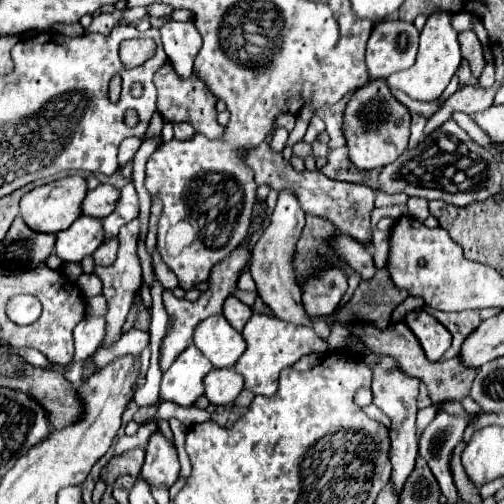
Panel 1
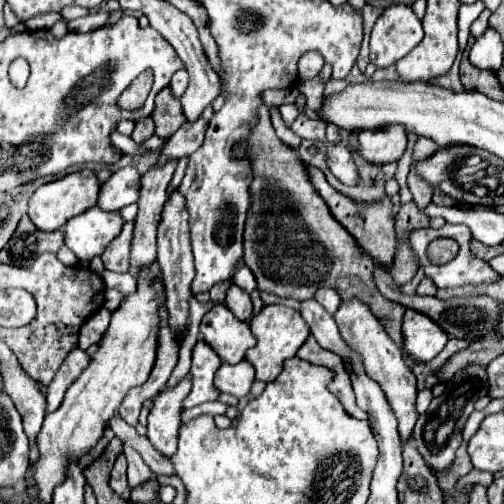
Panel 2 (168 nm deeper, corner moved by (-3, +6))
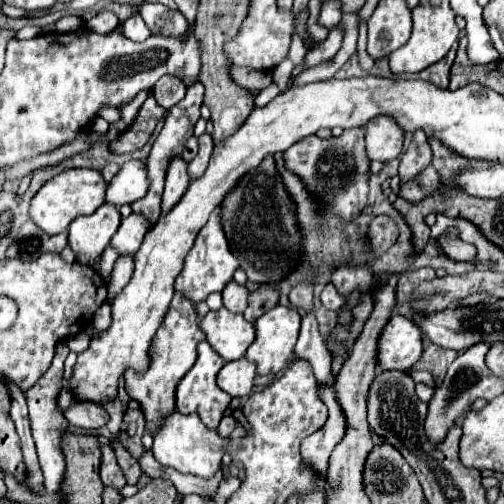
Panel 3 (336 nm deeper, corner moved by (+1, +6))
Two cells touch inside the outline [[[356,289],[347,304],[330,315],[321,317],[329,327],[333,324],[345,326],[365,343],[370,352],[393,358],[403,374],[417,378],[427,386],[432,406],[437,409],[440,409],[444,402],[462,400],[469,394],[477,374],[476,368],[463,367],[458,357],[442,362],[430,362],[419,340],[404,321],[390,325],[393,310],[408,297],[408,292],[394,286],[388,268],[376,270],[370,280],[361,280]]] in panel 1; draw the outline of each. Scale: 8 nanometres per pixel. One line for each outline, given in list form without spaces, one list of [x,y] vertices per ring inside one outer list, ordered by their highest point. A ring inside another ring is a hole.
[[[386,267],[376,270],[375,275],[370,280],[361,280],[356,289],[347,304],[341,306],[339,310],[332,312],[330,315],[321,317],[329,327],[333,326],[333,324],[345,326],[345,328],[351,328],[351,326],[355,325],[368,325],[372,328],[385,330],[390,326],[393,310],[408,297],[408,292],[399,290],[394,286]]]
[[[404,321],[390,325],[385,330],[372,328],[368,325],[355,325],[348,329],[365,343],[366,349],[369,349],[370,352],[393,358],[403,374],[419,379],[420,383],[427,386],[433,407],[440,409],[444,402],[454,401],[454,399],[462,400],[469,394],[477,369],[463,367],[458,357],[442,362],[430,362],[419,340],[407,324],[404,324]]]

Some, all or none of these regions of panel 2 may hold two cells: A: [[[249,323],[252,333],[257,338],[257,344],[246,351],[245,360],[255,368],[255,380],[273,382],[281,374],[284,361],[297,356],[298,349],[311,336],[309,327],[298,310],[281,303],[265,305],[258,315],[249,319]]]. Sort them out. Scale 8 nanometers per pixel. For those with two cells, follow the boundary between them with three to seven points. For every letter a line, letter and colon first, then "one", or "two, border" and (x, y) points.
A: one

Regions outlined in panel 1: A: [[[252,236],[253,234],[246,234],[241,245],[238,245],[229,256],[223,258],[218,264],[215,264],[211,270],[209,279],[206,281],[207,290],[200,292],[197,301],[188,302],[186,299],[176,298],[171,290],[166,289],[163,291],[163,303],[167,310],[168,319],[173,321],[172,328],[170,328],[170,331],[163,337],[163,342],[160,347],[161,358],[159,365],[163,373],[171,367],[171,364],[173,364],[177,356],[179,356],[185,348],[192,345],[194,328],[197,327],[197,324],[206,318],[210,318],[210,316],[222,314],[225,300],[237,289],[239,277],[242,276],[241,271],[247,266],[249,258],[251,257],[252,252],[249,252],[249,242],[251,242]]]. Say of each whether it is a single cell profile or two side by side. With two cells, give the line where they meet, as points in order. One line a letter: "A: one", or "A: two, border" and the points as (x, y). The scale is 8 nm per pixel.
A: one

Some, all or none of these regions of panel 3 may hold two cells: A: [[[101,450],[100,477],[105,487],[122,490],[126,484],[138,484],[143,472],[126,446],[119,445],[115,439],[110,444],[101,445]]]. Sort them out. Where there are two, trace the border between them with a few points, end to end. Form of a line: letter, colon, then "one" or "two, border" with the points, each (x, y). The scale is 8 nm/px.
A: two, border (111, 443), (110, 445), (115, 453), (117, 464), (127, 483)

